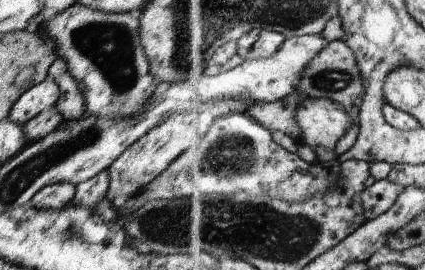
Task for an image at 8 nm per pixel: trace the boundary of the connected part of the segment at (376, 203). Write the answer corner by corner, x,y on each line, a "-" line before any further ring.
389,179
375,181
371,187
364,188
371,196
363,194
364,218
369,222
378,216
384,215
400,197
402,186

